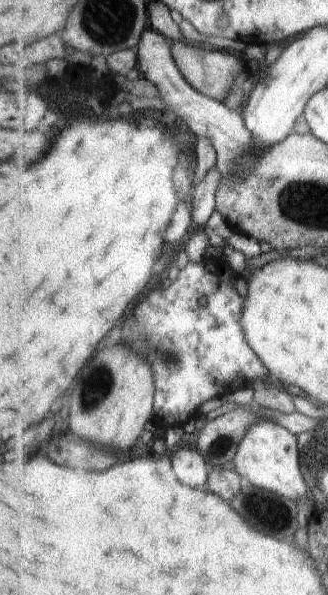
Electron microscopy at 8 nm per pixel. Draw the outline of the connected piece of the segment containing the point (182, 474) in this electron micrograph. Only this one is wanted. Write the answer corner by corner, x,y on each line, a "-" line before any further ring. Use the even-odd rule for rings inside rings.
197,447
181,448
173,458
176,475
182,482
194,488
207,489
213,469

